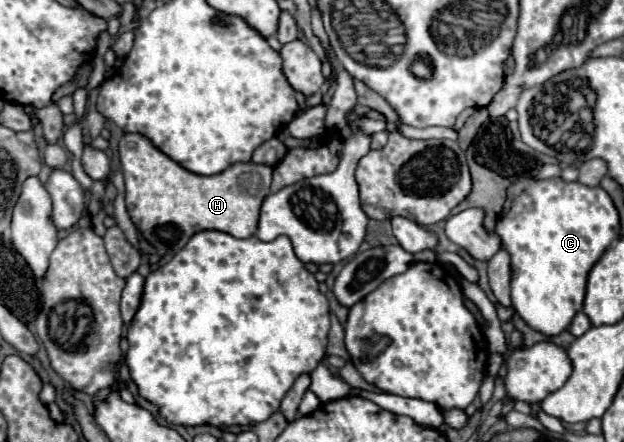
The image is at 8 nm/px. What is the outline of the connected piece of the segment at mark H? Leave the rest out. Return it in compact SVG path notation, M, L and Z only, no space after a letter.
M125 134L121 138L119 158L125 174L127 212L139 236L155 248L163 252L179 250L201 230L219 230L235 238L249 238L255 234L261 202L269 194L269 166L247 162L233 164L215 176L199 176L181 168L141 134Z

